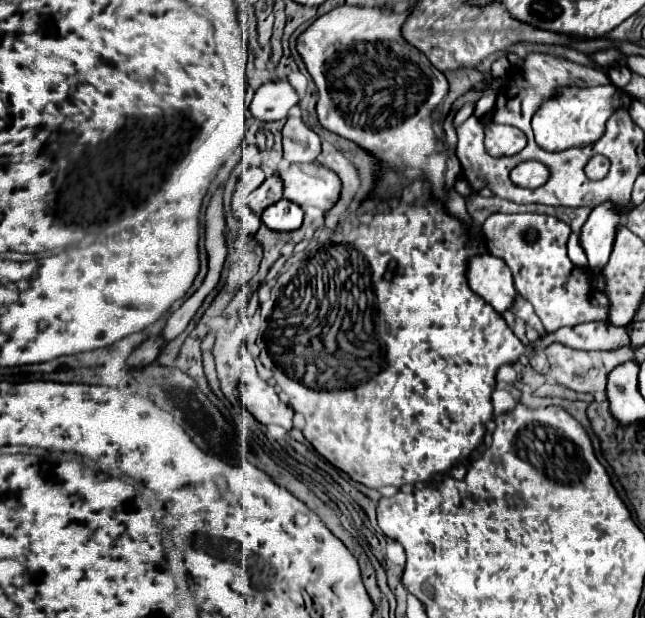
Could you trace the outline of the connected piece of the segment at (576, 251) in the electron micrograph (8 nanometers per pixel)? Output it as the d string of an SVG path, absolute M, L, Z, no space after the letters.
M575 233L569 237L567 247L569 247L569 259L571 259L571 263L575 267L587 267L587 257L585 257L585 253L583 253L583 249L579 245L579 237Z

